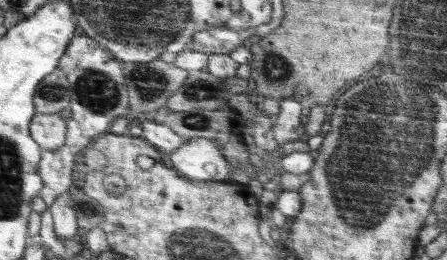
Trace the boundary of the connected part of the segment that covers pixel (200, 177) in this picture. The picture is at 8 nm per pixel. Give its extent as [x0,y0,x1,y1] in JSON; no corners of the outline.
[167,139,232,181]

